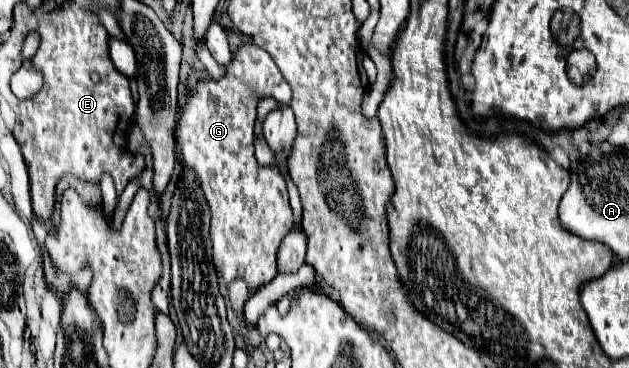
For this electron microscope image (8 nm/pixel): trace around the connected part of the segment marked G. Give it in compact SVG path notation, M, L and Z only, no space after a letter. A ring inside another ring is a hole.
M244 42L222 78L214 80L208 72L200 74L196 88L186 94L174 130L182 166L194 172L210 206L216 272L226 286L242 280L252 292L276 278L278 246L294 226L284 178L278 170L260 168L254 156L256 106L266 96L288 104L290 86L262 48L254 42Z

